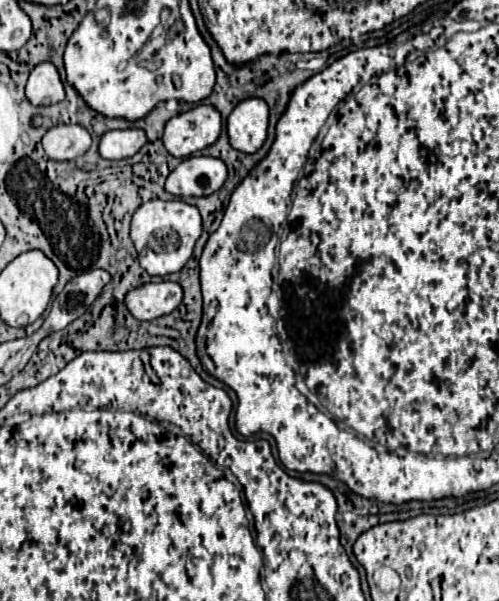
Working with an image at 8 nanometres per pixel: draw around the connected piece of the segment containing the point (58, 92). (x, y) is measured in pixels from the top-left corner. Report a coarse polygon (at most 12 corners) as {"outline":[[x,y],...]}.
{"outline":[[51,62],[33,68],[25,96],[33,106],[65,98],[63,82]]}

